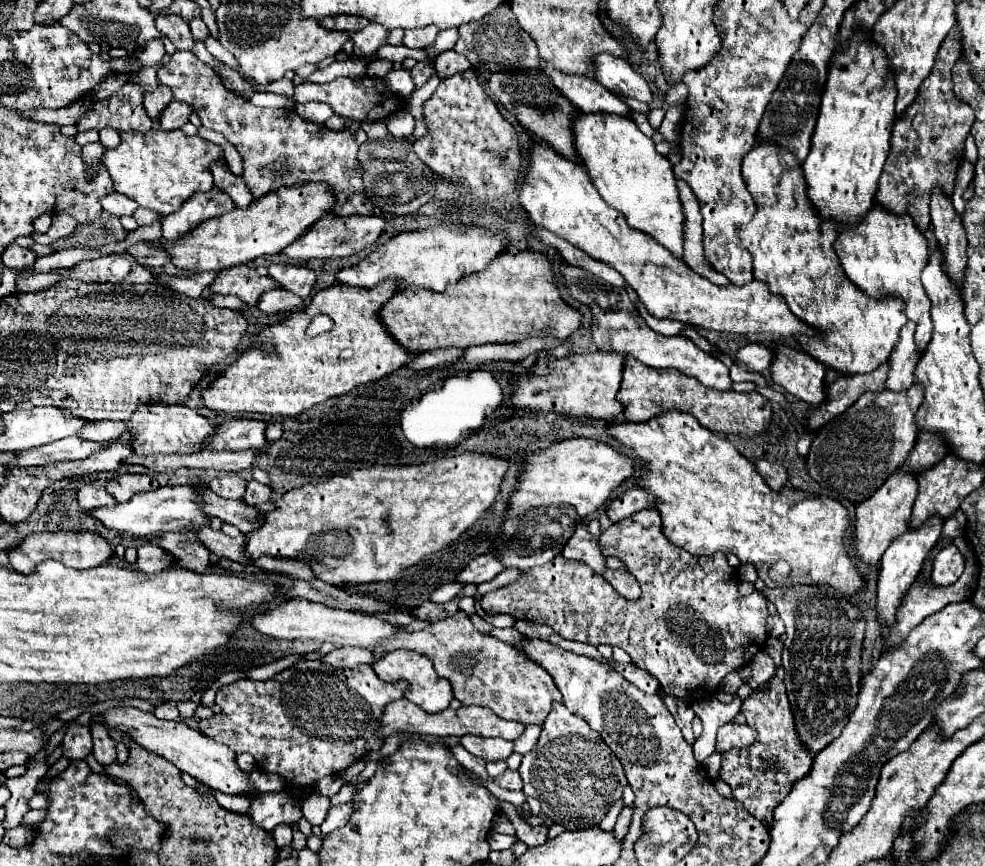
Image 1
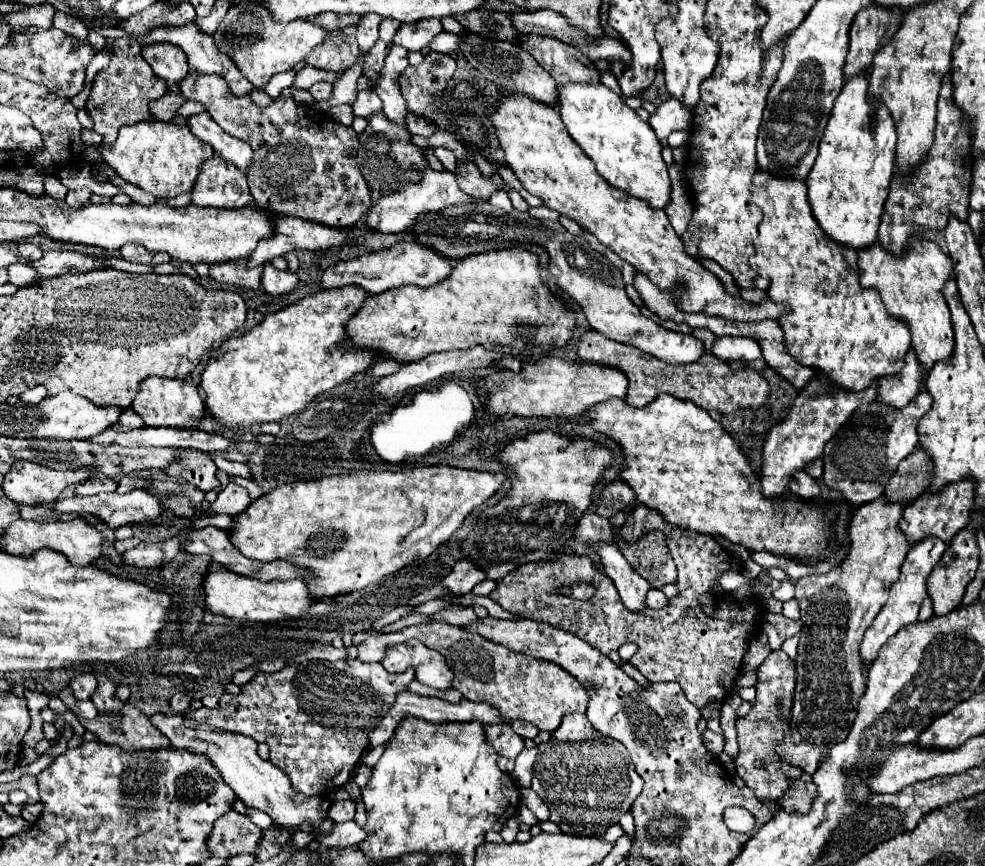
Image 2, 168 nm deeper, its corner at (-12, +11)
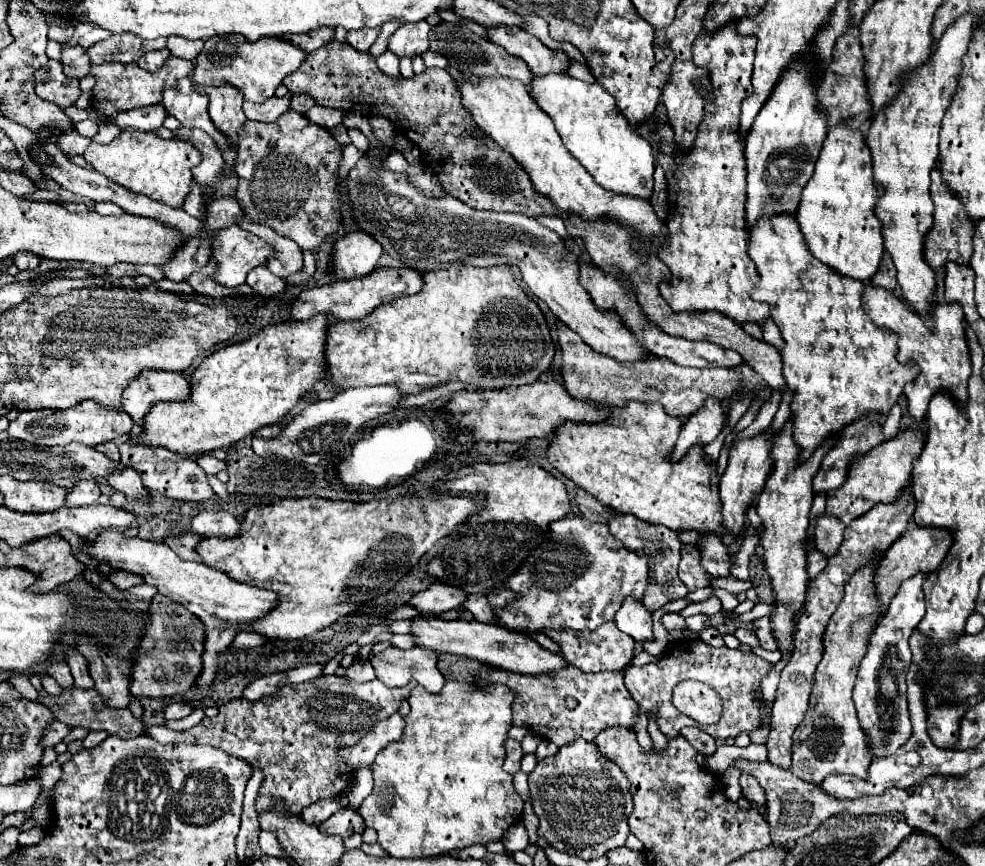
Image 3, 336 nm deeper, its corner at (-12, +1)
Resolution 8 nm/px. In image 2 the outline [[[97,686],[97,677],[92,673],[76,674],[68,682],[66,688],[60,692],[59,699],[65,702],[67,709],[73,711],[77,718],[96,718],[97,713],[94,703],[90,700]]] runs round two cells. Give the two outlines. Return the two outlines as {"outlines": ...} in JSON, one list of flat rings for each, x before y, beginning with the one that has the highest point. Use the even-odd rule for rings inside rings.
{"outlines":[[[92,673,76,674,68,686,72,688,73,695,79,700,89,700,97,686,97,677]],[[68,685,66,688,60,692,59,699,65,702,67,709,73,711,77,718,87,718,92,720,96,718,99,713,97,713,96,707,92,701,89,700,79,700,73,695,72,688]]]}

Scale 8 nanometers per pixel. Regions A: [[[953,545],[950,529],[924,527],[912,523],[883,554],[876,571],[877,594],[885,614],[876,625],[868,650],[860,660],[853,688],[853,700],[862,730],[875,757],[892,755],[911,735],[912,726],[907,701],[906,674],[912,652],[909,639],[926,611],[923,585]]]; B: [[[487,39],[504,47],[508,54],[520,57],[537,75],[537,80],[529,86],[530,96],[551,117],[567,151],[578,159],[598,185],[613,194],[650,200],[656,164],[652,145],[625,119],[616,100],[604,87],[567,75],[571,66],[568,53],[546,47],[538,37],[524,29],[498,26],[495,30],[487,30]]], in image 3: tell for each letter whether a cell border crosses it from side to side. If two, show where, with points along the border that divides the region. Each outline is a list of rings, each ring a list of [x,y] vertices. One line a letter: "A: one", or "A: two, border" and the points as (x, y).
A: two, border (931, 573), (920, 571), (906, 578), (889, 601), (887, 610)
B: two, border (566, 74), (550, 73), (537, 77)

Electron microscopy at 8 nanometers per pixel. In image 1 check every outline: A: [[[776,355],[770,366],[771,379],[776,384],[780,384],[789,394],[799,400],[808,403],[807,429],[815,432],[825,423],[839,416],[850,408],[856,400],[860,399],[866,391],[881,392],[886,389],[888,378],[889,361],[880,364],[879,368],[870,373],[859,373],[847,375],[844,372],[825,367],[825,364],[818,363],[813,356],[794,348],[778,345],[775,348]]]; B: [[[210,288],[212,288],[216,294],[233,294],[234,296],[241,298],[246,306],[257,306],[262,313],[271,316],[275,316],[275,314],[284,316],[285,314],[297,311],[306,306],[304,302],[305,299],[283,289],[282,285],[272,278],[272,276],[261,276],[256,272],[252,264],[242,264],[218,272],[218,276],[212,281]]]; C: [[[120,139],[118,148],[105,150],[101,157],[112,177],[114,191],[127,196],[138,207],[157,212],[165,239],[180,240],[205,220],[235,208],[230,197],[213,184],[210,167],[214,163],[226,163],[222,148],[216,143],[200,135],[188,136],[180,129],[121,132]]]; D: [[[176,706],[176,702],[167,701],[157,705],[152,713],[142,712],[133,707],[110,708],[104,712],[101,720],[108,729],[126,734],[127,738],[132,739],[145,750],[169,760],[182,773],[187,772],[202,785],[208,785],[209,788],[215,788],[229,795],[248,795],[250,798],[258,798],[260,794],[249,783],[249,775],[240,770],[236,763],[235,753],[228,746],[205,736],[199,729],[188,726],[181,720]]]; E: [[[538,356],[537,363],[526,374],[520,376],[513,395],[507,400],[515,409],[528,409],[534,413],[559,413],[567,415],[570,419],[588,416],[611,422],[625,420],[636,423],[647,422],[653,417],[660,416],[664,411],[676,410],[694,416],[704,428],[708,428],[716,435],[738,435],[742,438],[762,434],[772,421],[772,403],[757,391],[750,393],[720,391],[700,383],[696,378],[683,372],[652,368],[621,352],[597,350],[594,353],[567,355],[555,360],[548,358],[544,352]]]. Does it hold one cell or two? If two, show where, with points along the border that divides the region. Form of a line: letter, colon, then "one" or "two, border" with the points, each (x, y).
A: two, border (826, 368), (824, 371), (824, 402), (814, 408), (810, 408)
B: two, border (282, 289), (277, 288), (266, 291), (259, 298), (258, 306)
C: two, border (215, 187), (209, 191), (194, 193), (178, 209), (161, 217)
D: two, border (152, 713), (160, 719), (181, 720)
E: two, border (627, 355), (624, 358), (622, 378), (616, 394), (616, 398), (623, 405), (624, 419)

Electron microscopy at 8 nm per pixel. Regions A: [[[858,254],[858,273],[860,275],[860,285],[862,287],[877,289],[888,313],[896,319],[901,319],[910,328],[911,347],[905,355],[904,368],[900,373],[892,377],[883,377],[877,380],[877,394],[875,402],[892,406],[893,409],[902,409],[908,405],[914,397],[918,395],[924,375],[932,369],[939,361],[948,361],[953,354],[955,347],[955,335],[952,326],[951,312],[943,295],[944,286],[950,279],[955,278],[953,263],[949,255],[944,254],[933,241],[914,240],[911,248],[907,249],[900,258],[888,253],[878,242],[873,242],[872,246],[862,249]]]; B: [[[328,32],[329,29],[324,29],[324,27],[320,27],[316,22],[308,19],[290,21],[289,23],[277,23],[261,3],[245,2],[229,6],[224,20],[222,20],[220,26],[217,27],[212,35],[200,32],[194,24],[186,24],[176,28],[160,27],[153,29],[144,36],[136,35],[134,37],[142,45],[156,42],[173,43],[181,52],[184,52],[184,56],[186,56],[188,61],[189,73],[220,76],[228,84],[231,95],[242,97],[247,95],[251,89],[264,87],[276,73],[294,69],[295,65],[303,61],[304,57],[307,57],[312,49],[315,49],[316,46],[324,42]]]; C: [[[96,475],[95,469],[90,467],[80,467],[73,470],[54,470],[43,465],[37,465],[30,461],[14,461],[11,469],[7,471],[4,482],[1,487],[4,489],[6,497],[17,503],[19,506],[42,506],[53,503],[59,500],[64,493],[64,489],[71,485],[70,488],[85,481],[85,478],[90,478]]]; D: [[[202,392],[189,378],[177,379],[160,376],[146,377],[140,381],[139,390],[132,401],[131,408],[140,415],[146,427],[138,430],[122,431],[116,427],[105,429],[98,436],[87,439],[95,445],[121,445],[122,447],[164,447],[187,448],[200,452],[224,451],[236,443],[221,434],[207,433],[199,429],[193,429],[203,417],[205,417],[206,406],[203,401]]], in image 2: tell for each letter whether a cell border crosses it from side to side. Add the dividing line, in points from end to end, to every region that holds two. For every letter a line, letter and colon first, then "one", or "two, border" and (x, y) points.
A: two, border (910, 349), (918, 362), (924, 374)
B: two, border (212, 35), (215, 46), (233, 62), (239, 72), (255, 88)
C: one
D: two, border (146, 426), (164, 424), (167, 426), (190, 428)

